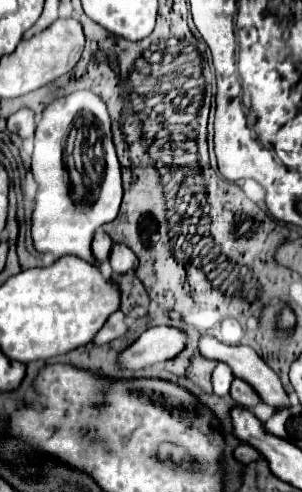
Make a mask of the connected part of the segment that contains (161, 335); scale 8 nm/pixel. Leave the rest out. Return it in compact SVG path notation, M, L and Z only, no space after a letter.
M150 327L140 339L120 353L118 361L126 369L142 369L146 365L174 359L186 349L186 333L176 327Z

